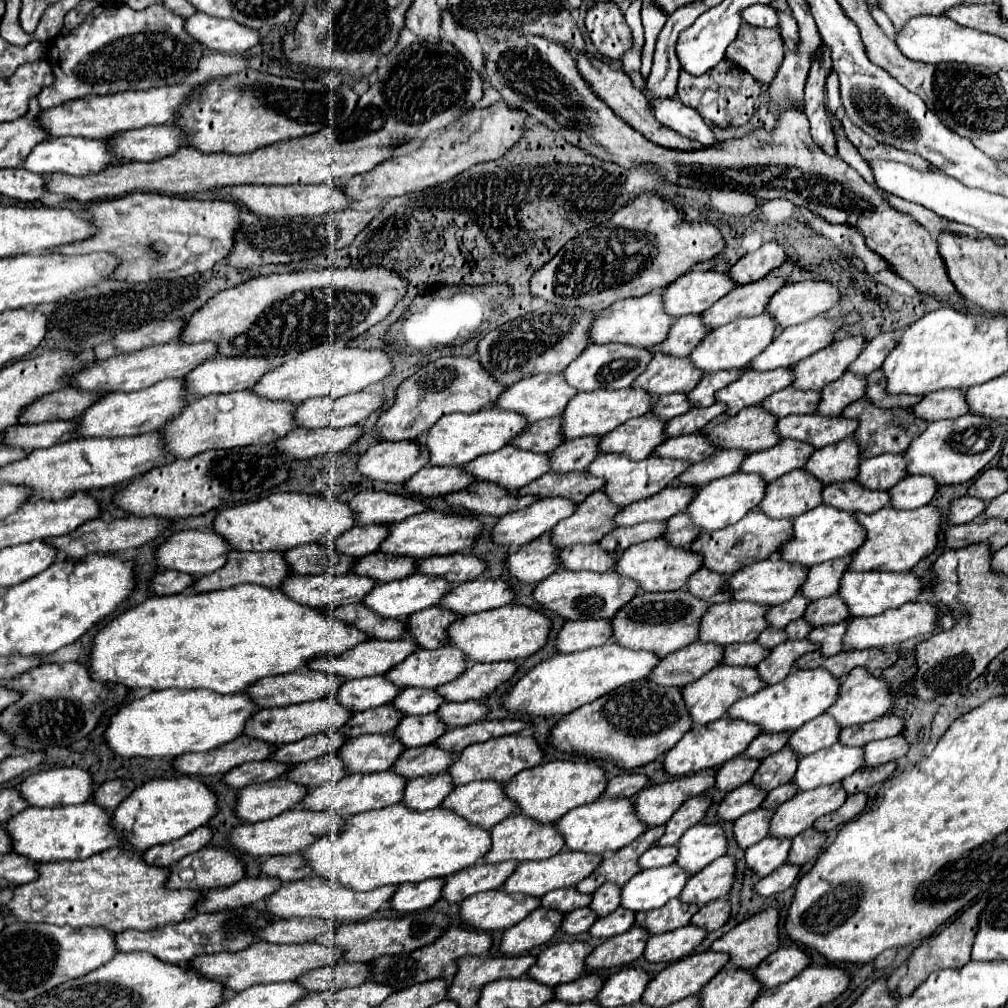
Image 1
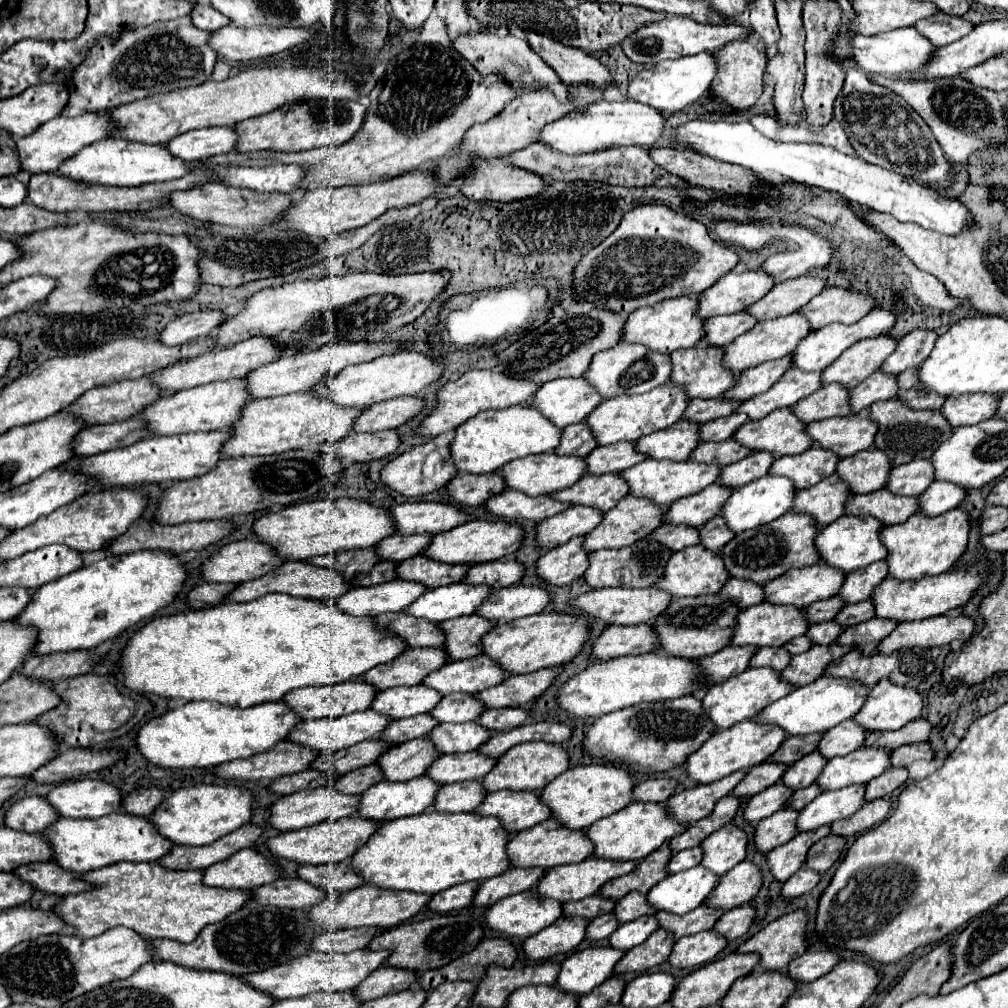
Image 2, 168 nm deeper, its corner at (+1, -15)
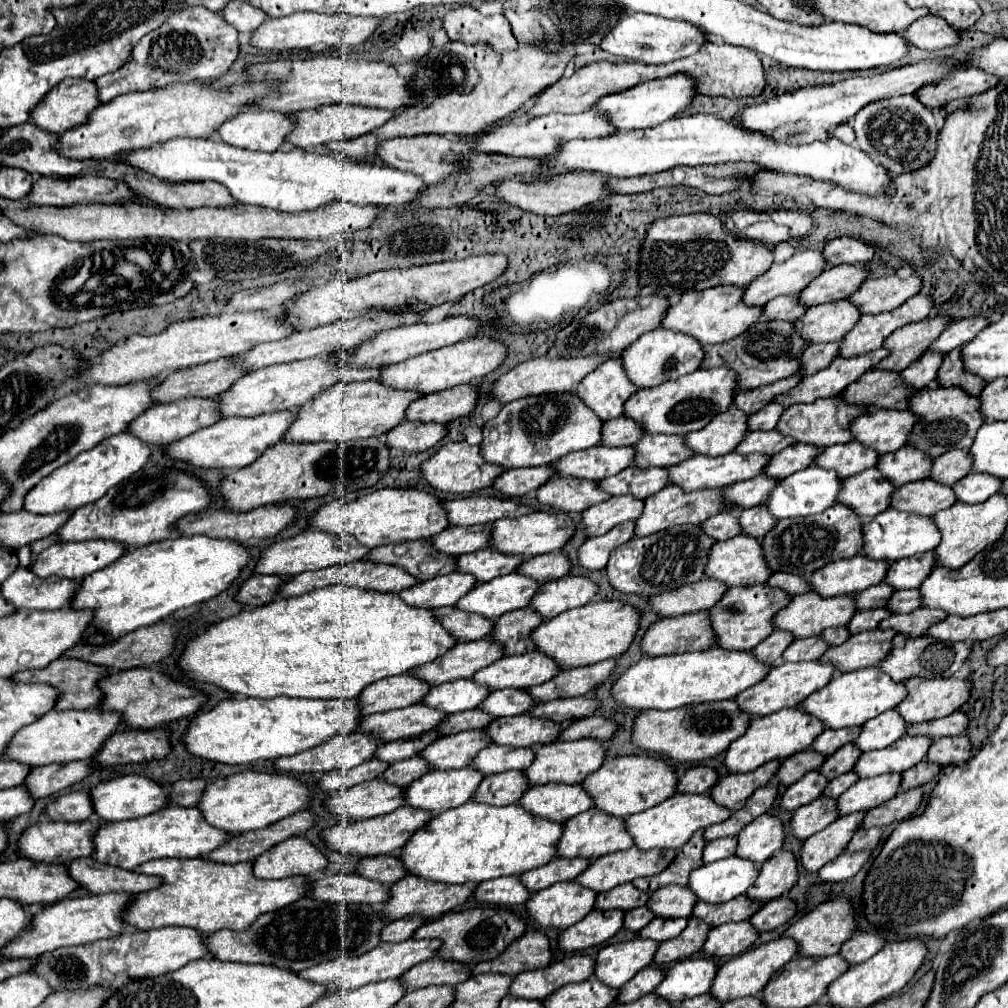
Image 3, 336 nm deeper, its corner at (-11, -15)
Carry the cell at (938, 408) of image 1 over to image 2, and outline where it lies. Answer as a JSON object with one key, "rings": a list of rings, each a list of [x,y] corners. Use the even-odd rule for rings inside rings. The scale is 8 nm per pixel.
{"rings":[[[988,392],[964,394],[964,396],[956,396],[956,398],[952,396],[944,402],[942,414],[954,428],[978,424],[978,422],[994,418],[998,398],[1000,398],[998,394],[988,394]]]}

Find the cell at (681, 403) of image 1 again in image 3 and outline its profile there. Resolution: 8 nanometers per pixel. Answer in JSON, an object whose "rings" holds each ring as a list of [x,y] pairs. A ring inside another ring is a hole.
{"rings":[[[790,376],[790,378],[784,378],[784,380],[780,380],[780,382],[772,382],[772,384],[754,388],[754,390],[738,390],[738,392],[734,392],[732,406],[736,406],[738,410],[742,410],[744,414],[758,412],[760,408],[764,408],[766,404],[770,404],[774,396],[788,392],[788,390],[794,388],[798,382],[800,382],[800,378]]]}

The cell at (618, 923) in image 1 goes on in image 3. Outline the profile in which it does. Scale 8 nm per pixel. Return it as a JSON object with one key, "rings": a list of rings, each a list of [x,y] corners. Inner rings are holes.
{"rings":[[[656,918],[652,920],[646,928],[642,928],[638,932],[640,938],[650,938],[650,940],[656,940],[656,942],[664,942],[664,940],[670,940],[674,936],[678,936],[684,928],[686,928],[688,920],[686,918]]]}

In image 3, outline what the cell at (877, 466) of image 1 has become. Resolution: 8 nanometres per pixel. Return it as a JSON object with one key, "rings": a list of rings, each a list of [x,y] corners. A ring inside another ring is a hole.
{"rings":[[[964,450],[944,452],[942,456],[934,458],[930,478],[938,484],[952,486],[956,480],[960,480],[962,476],[966,476],[970,472],[970,464],[972,464],[970,456]]]}

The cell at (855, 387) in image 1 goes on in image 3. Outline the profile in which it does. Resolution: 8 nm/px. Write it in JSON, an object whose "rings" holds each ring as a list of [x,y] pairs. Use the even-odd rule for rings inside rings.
{"rings":[[[924,354],[916,362],[912,362],[906,370],[900,372],[900,380],[904,380],[906,386],[910,384],[912,390],[926,388],[936,378],[936,370],[938,370],[940,362],[942,362],[942,356]]]}

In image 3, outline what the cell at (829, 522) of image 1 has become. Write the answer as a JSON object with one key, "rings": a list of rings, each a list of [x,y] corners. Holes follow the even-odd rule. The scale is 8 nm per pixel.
{"rings":[[[884,510],[878,516],[874,516],[870,522],[862,524],[862,550],[860,554],[864,554],[870,560],[900,560],[900,558],[910,558],[914,554],[920,552],[928,552],[932,548],[936,548],[936,544],[940,542],[940,532],[934,526],[934,520],[928,516],[916,516],[916,514],[906,514],[906,512],[898,512],[898,510]]]}

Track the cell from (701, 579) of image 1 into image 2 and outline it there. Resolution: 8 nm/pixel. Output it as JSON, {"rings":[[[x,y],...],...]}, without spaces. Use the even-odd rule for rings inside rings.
{"rings":[[[728,580],[726,586],[718,592],[720,596],[726,596],[730,600],[734,600],[738,606],[742,608],[748,608],[752,604],[758,604],[758,602],[764,602],[764,588],[752,580]]]}

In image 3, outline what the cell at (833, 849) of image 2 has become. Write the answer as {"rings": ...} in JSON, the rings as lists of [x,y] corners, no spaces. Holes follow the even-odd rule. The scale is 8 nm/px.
{"rings":[[[858,828],[856,834],[852,836],[852,840],[846,846],[846,852],[860,852],[860,850],[874,850],[878,846],[882,838],[882,830],[880,828]]]}

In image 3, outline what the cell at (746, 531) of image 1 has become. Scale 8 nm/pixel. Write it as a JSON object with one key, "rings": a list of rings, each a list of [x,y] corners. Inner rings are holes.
{"rings":[[[834,504],[820,514],[796,520],[778,520],[776,526],[760,540],[764,560],[772,572],[790,572],[800,578],[808,578],[812,572],[830,562],[852,558],[858,554],[860,524],[860,518],[842,504]]]}

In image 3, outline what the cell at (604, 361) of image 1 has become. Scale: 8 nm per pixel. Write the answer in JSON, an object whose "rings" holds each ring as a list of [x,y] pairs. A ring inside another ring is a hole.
{"rings":[[[656,328],[648,334],[642,334],[636,342],[632,342],[620,354],[620,362],[630,382],[636,384],[638,388],[650,388],[650,386],[658,386],[668,380],[678,380],[680,376],[686,376],[698,370],[702,358],[704,358],[702,346],[696,344],[692,336],[680,336],[678,332],[668,332],[664,328]]]}

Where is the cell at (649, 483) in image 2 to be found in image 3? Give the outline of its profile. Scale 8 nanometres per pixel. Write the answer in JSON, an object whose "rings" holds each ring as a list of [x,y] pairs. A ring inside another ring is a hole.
{"rings":[[[730,452],[730,454],[724,454],[724,456],[690,456],[688,460],[676,464],[676,466],[668,466],[668,478],[672,484],[680,486],[684,492],[694,492],[694,490],[704,490],[704,488],[724,488],[728,484],[734,484],[734,482],[742,482],[742,480],[748,480],[752,476],[758,476],[762,474],[764,470],[764,464],[768,464],[768,456],[760,456],[760,454],[736,454],[736,452]]]}

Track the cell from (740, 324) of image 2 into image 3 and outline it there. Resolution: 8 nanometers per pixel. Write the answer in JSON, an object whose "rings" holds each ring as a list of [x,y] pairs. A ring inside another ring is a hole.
{"rings":[[[778,296],[762,306],[764,320],[796,320],[804,314],[804,306],[798,304],[796,296]]]}

